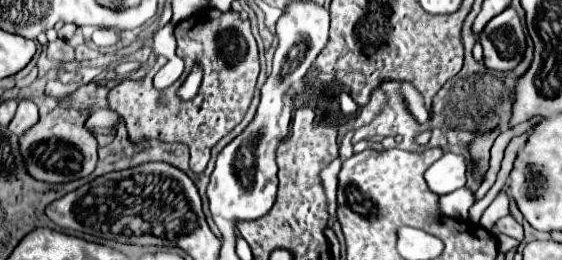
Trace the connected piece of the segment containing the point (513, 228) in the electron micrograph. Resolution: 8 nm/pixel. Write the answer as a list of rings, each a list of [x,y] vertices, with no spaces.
[[[502,218],[502,220],[498,220],[498,222],[492,226],[490,232],[492,232],[494,236],[506,234],[506,236],[512,236],[512,238],[516,238],[516,240],[522,240],[522,238],[524,238],[524,228],[522,228],[522,224],[518,224],[514,218]]]

